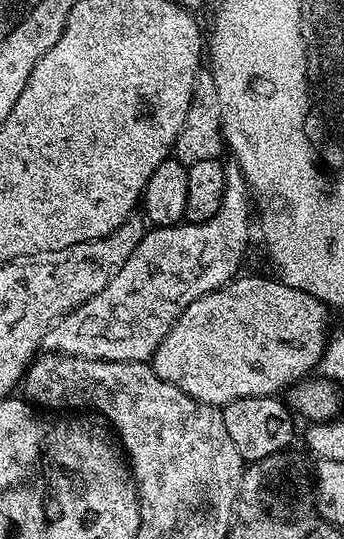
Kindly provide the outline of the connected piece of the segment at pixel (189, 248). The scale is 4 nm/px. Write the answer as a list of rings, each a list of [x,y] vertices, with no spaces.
[[[236,162],[225,164],[225,197],[219,214],[202,224],[182,222],[172,228],[150,227],[139,242],[135,254],[113,275],[83,306],[68,312],[45,336],[44,347],[53,354],[82,356],[88,360],[140,360],[148,361],[175,322],[200,296],[223,288],[238,275],[241,251],[249,240],[249,200],[245,177]]]

